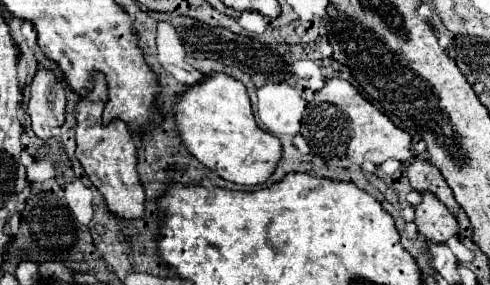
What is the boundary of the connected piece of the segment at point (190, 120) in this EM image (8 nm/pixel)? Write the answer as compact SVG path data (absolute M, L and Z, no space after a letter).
M226 73L206 75L200 83L186 87L174 103L174 123L184 147L202 165L238 185L264 183L282 155L280 139L256 125L244 83Z

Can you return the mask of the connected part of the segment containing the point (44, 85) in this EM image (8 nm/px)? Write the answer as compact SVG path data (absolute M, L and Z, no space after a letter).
M38 67L30 85L28 113L32 119L32 129L40 139L52 137L52 129L64 123L66 89L62 81L56 79L52 69Z

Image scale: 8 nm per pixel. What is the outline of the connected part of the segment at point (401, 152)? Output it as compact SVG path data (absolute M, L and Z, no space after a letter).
M338 77L328 79L326 85L314 93L314 101L310 101L304 109L300 133L308 139L310 153L324 159L326 165L334 167L360 167L364 161L380 165L386 159L408 161L412 157L412 137L406 131L398 129L370 101L366 101L354 85Z

